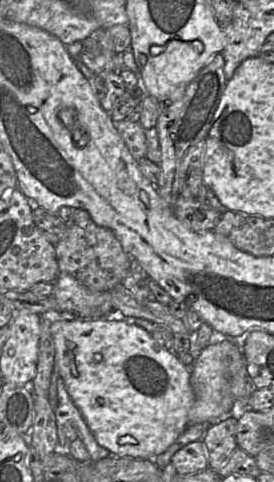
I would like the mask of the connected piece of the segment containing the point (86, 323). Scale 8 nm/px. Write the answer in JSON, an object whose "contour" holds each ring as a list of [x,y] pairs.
{"contour":[[[77,318],[54,321],[51,333],[55,343],[55,361],[68,393],[97,443],[107,449],[112,457],[154,459],[187,429],[195,401],[191,367],[183,365],[176,355],[159,346],[149,332],[126,320]]]}

